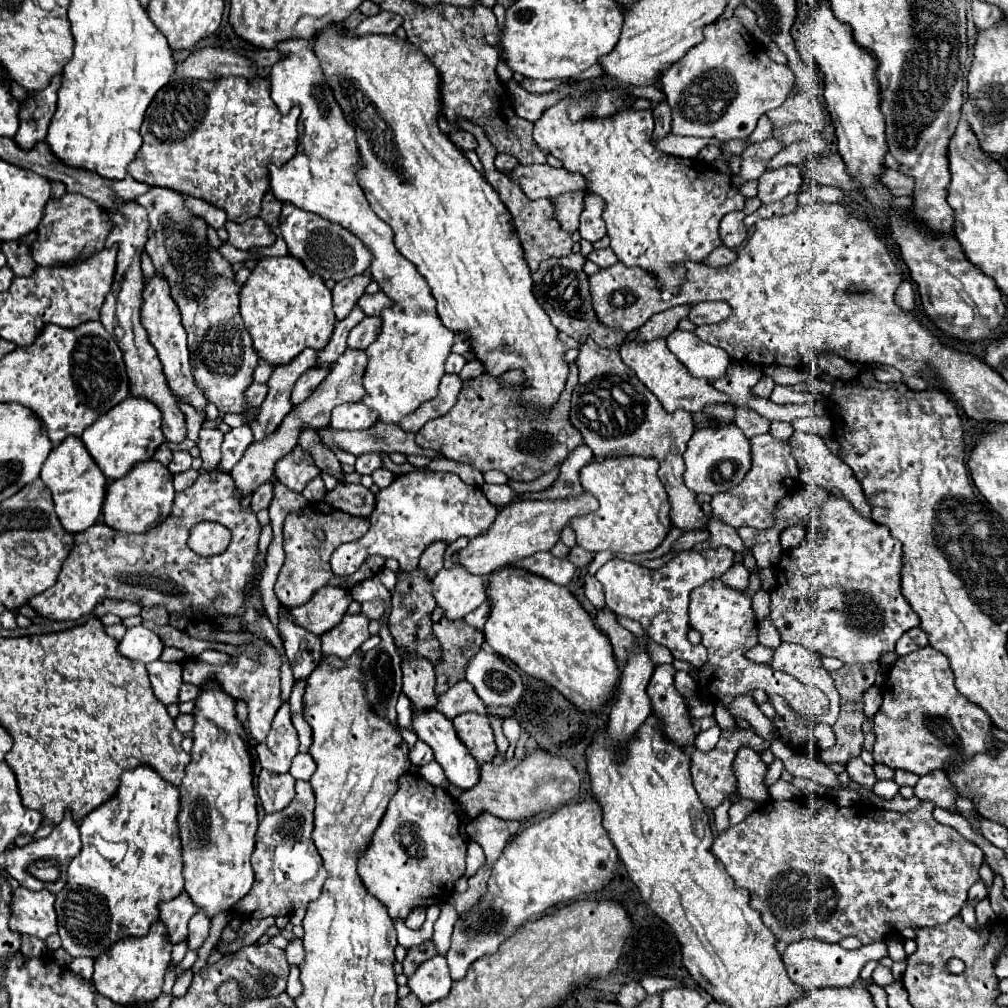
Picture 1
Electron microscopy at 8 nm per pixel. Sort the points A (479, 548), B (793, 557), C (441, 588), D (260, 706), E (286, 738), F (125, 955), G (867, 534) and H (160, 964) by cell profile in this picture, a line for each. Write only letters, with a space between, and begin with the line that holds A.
A
B G
C
D
E
F H

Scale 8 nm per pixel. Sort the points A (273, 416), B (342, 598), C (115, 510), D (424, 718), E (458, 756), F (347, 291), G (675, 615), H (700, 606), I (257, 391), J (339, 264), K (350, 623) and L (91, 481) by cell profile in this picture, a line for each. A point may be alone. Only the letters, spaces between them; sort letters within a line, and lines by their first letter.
A
B
C
D E
F
G
H
I
J
K
L

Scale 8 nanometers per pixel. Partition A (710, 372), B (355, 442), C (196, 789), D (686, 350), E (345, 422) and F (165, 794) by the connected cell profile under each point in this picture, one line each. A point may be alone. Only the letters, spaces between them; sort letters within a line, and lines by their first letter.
A D
B
C
E
F

